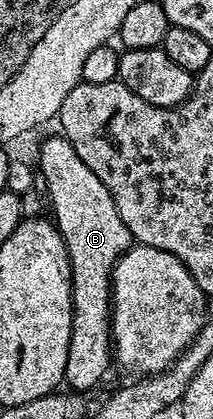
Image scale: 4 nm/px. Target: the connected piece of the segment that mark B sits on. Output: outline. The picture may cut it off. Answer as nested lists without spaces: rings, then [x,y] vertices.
[[[64,136],[46,138],[39,147],[36,165],[45,177],[49,202],[53,205],[52,221],[63,236],[67,256],[71,260],[71,344],[67,348],[64,385],[73,392],[86,392],[105,378],[111,366],[113,337],[111,307],[113,304],[113,269],[119,259],[134,245],[119,208],[107,192],[103,180],[79,160],[79,152],[71,148]]]

